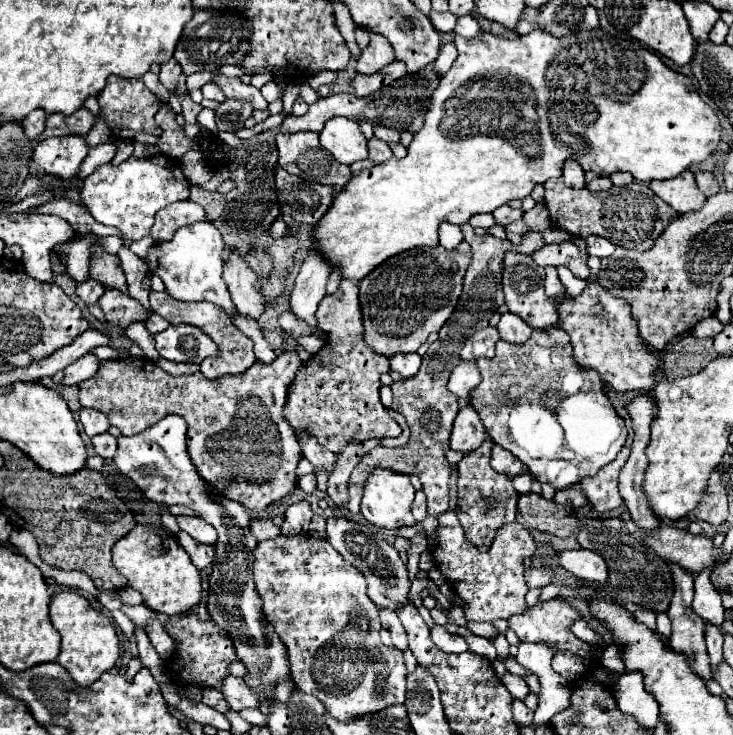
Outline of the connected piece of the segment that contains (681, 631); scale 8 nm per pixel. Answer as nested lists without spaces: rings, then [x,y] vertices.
[[[670,564],[672,572],[674,572],[674,596],[668,608],[668,618],[672,622],[672,636],[670,636],[670,647],[678,653],[688,656],[688,664],[690,668],[704,680],[712,680],[712,670],[710,670],[710,659],[706,649],[704,638],[705,626],[702,624],[702,618],[692,610],[692,596],[694,596],[694,578],[682,570],[676,564]]]

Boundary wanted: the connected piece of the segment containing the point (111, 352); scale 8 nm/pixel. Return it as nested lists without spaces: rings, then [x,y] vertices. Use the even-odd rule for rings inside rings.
[[[100,346],[92,350],[91,353],[94,354],[100,361],[103,361],[118,358],[120,351],[109,346]]]

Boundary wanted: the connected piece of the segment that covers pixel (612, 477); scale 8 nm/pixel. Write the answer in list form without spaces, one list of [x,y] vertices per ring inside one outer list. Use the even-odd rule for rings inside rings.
[[[624,446],[616,460],[610,462],[606,468],[602,468],[596,476],[588,476],[582,478],[578,482],[578,488],[584,492],[584,496],[588,498],[590,506],[598,512],[610,512],[622,506],[622,496],[618,492],[618,474],[622,470],[622,466],[626,464],[630,454],[630,448]]]

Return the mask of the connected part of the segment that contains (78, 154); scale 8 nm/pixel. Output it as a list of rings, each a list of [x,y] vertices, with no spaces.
[[[68,134],[68,136],[40,140],[32,160],[34,166],[38,166],[42,172],[72,180],[86,154],[88,154],[88,146],[84,136]]]

